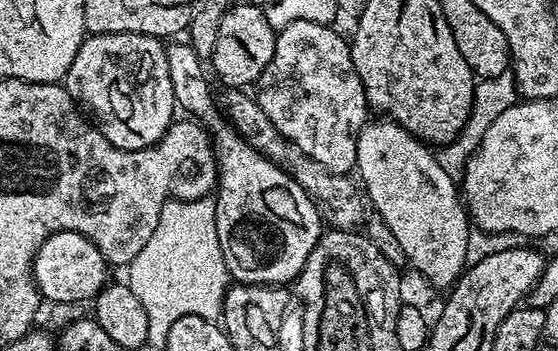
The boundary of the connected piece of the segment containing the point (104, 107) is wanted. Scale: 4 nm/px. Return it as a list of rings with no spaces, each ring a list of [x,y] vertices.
[[[132,32],[88,35],[69,66],[65,87],[90,113],[99,132],[121,150],[154,148],[177,112],[167,49],[158,36]]]

